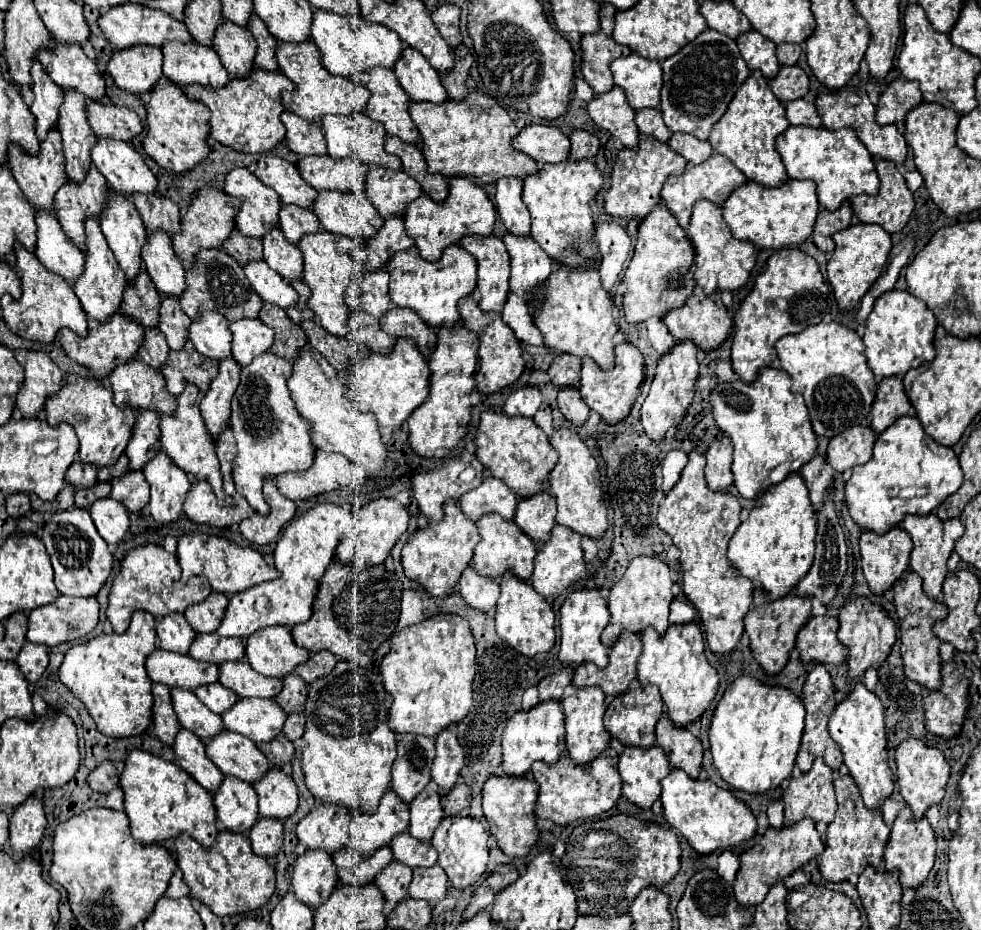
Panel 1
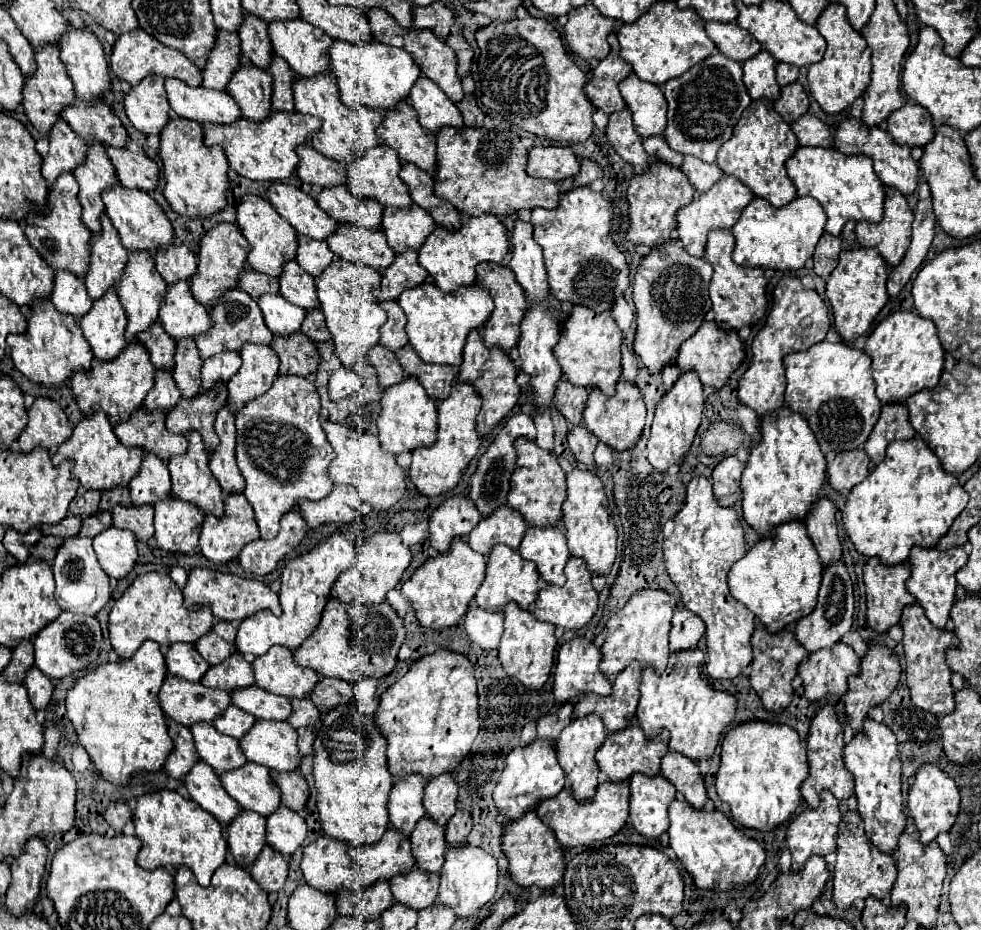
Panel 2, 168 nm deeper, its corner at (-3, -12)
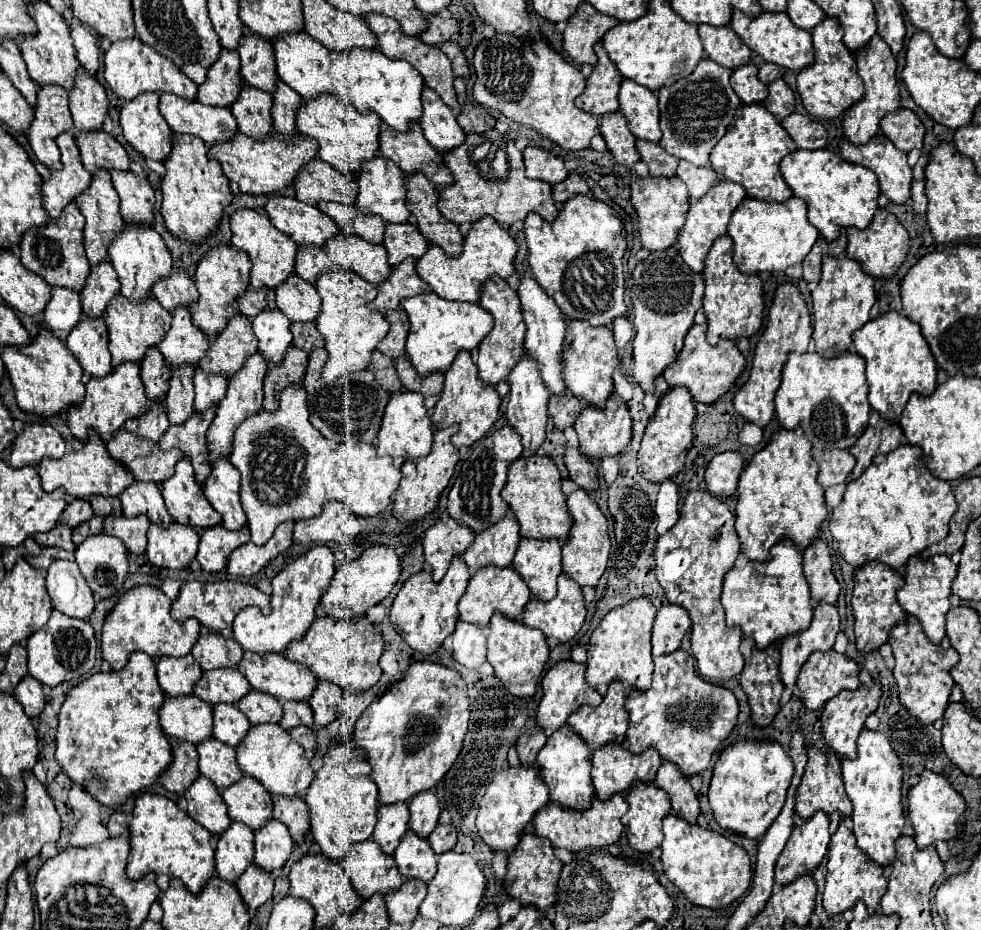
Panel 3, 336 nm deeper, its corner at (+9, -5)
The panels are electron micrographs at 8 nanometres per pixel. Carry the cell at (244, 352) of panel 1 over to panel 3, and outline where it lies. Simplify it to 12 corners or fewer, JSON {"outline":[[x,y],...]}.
{"outline":[[253,353],[229,379],[207,431],[209,463],[263,405],[267,361]]}

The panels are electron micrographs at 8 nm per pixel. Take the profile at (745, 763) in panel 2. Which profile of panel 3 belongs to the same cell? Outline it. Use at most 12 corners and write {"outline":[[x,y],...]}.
{"outline":[[737,739],[709,785],[715,821],[761,837],[795,765],[779,741]]}

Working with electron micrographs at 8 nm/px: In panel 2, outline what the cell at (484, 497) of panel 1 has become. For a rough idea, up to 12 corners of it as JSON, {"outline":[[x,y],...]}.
{"outline":[[503,506],[473,528],[467,542],[487,556],[495,544],[517,550],[527,524]]}

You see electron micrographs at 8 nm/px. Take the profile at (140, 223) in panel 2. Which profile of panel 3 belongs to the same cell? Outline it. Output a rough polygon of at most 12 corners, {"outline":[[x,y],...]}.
{"outline":[[125,223],[109,245],[121,293],[135,301],[171,271],[149,225]]}

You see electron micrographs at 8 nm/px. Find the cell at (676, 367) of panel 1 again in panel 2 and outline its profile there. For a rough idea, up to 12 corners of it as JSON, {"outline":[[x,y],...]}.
{"outline":[[681,374],[655,410],[647,460],[681,466],[705,406],[697,374]]}

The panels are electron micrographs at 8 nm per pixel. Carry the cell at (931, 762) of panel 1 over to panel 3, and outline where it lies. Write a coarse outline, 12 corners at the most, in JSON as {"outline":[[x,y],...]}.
{"outline":[[921,773],[907,793],[915,843],[957,837],[965,801],[941,777]]}

